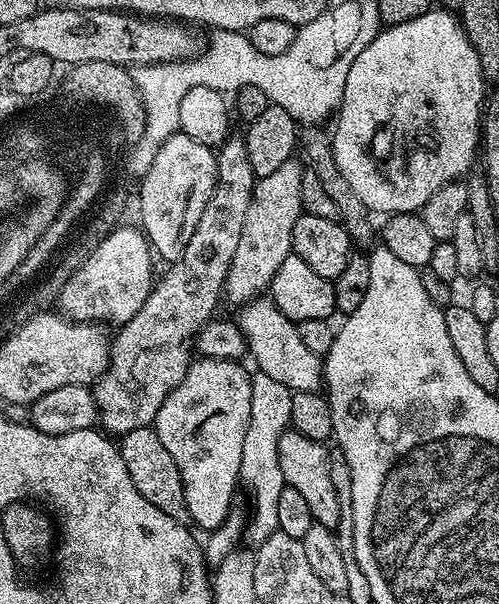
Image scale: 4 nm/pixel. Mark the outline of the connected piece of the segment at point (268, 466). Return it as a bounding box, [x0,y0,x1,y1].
[240,373,292,545]

